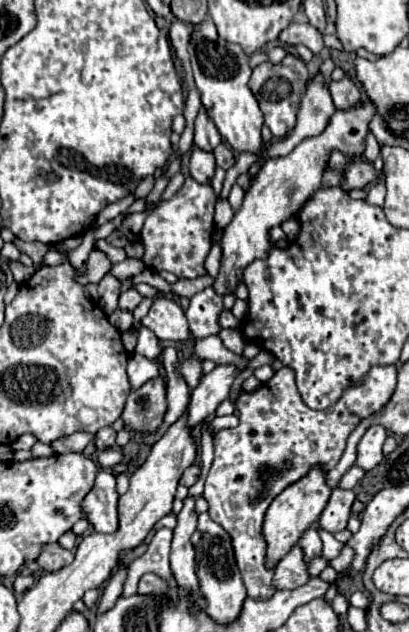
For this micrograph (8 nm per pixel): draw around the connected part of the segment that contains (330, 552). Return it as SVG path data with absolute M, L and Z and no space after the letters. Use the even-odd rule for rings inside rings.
M320 530L320 538L324 542L324 546L322 546L322 558L326 558L326 560L336 558L338 552L342 550L342 544L338 540L334 540L334 536L328 534L326 530Z

